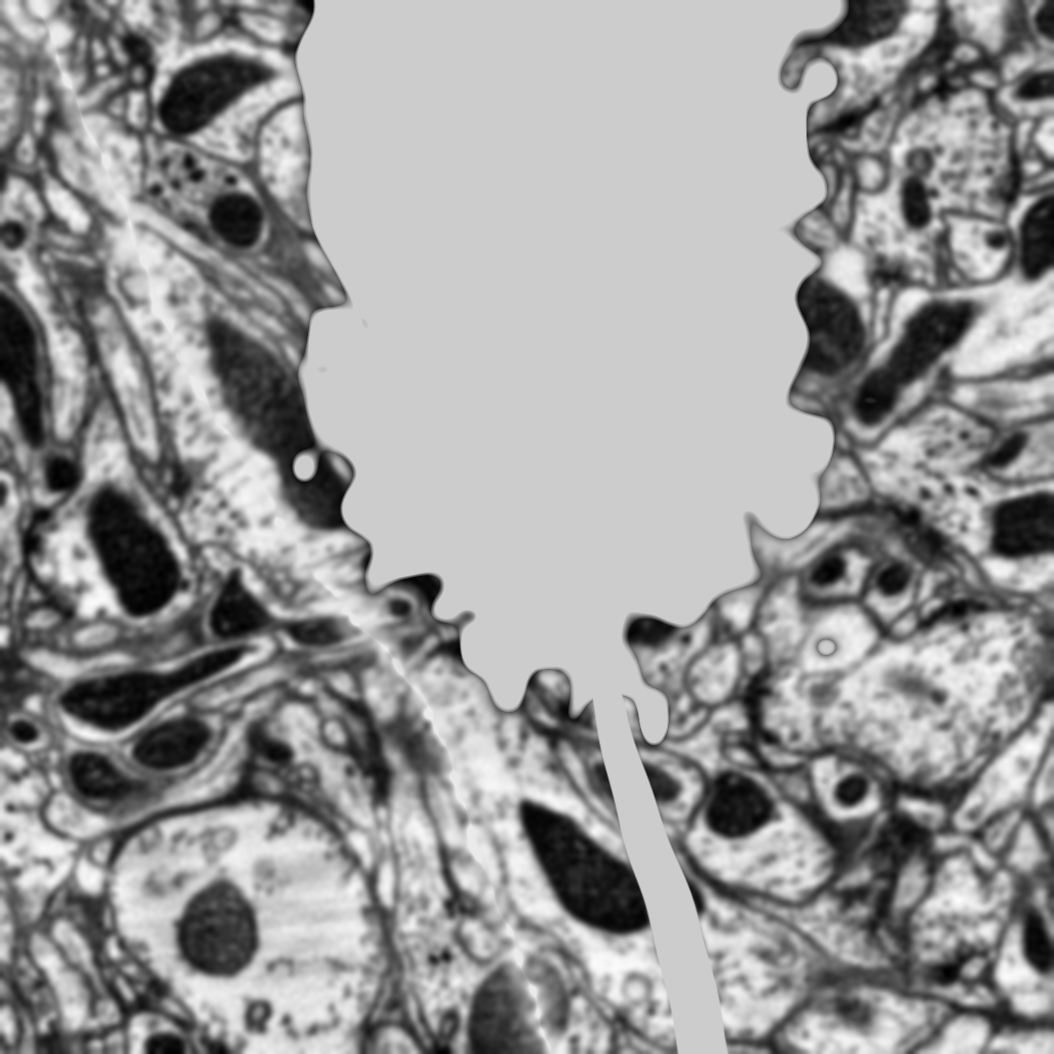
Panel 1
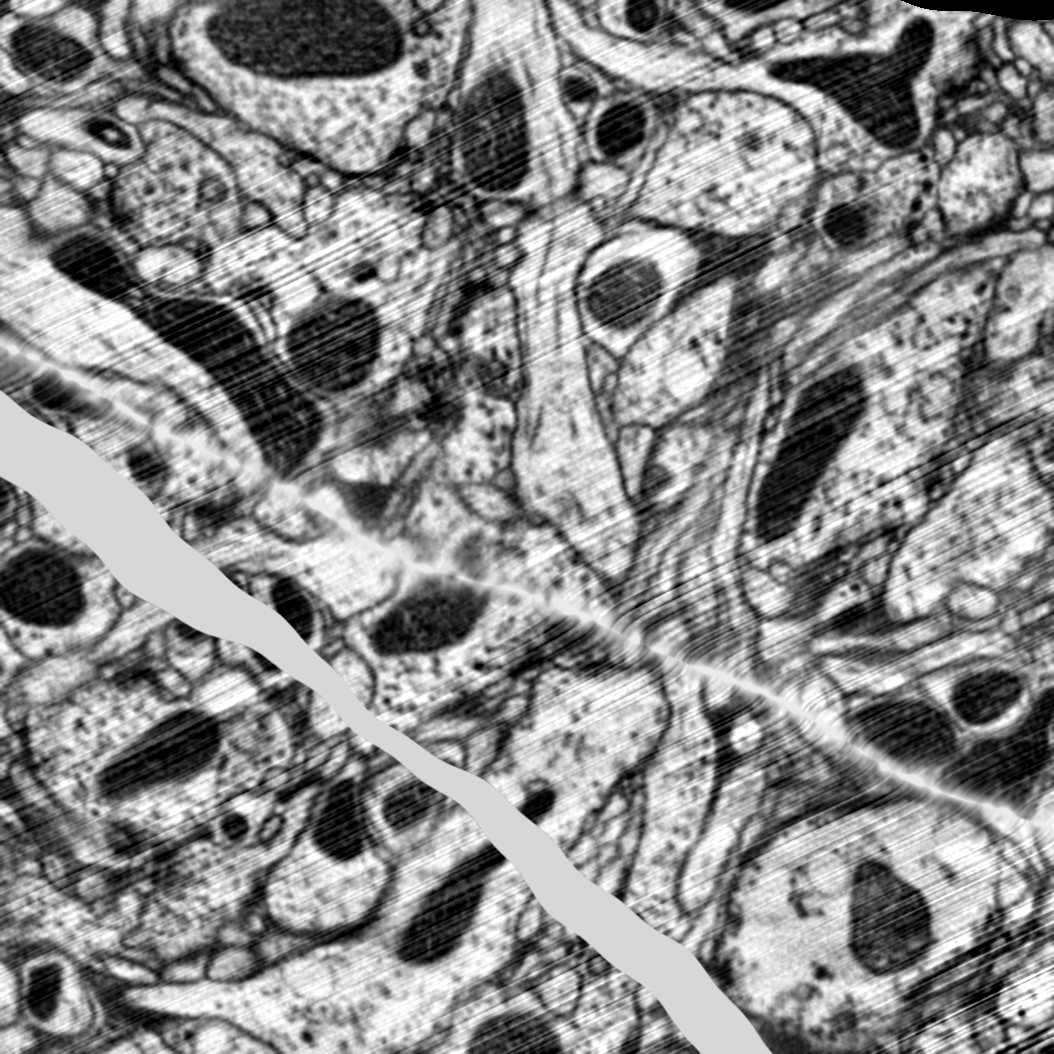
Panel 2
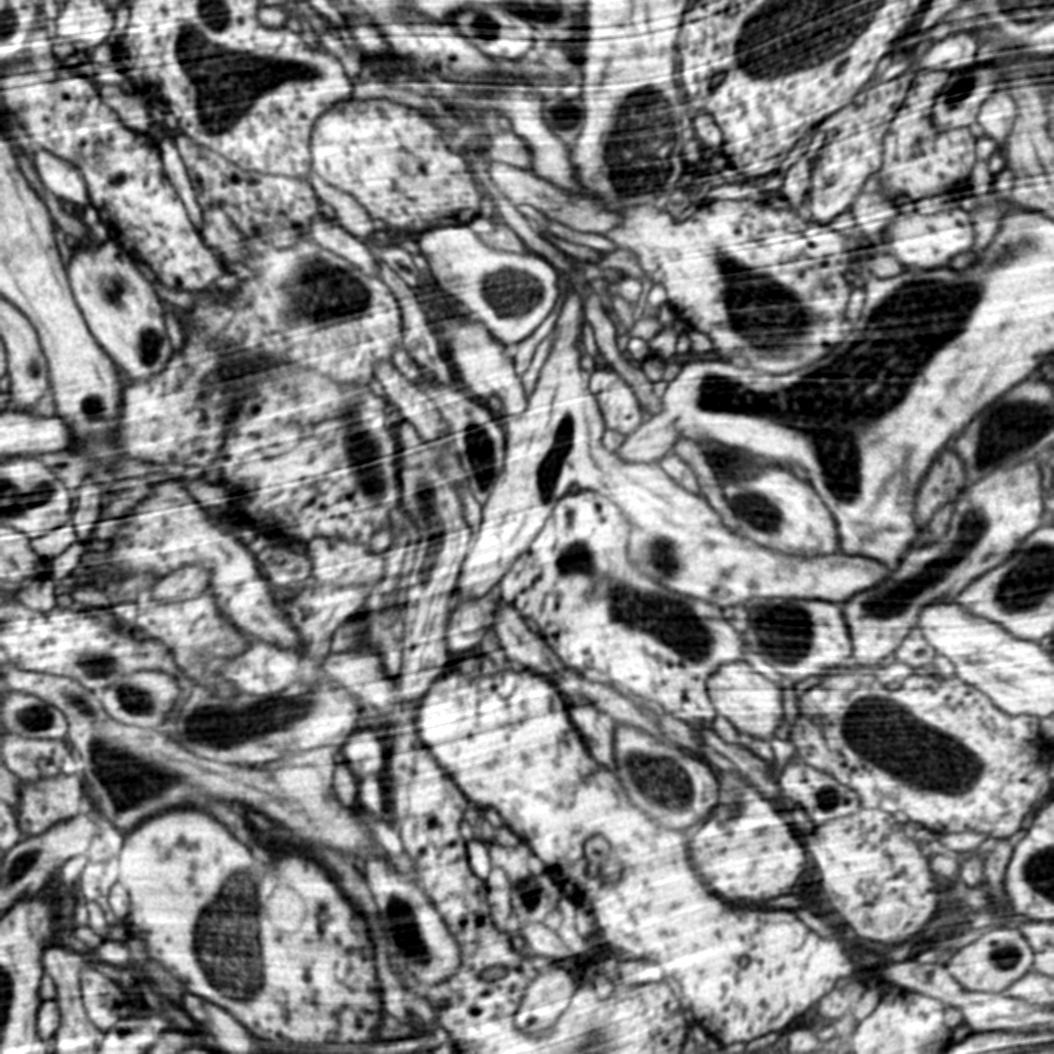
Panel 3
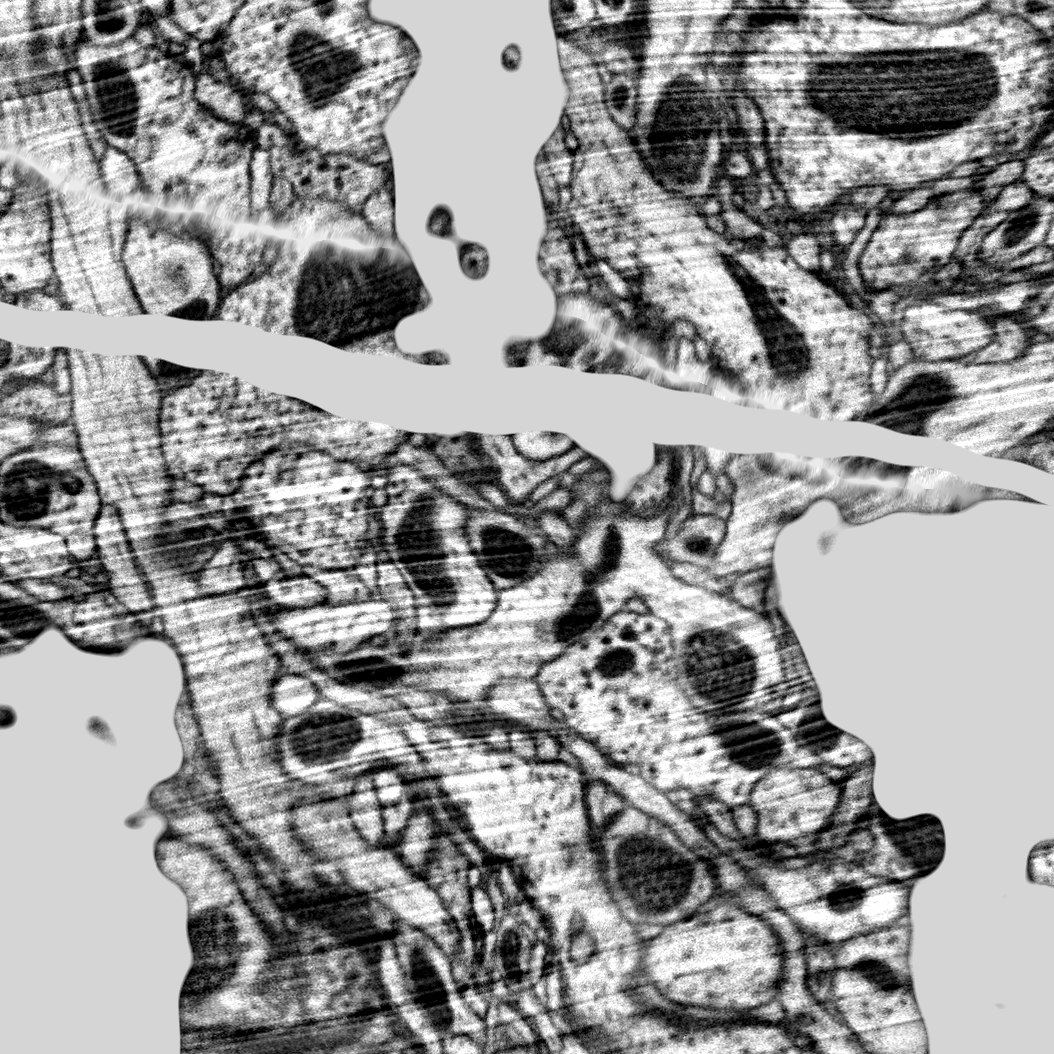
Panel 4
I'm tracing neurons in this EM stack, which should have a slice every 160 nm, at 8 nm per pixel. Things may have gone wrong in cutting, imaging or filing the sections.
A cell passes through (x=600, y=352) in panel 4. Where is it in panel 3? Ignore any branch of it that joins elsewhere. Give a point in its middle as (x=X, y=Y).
(x=511, y=294)

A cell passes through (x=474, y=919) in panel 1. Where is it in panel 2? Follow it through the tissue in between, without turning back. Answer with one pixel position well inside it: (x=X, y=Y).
(x=558, y=990)

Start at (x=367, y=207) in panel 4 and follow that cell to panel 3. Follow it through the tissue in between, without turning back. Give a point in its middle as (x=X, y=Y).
(x=327, y=235)

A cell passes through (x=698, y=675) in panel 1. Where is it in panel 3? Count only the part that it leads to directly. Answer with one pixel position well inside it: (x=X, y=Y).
(x=748, y=699)

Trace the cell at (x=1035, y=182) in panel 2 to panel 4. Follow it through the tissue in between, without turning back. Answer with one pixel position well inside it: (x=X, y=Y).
(x=121, y=176)

